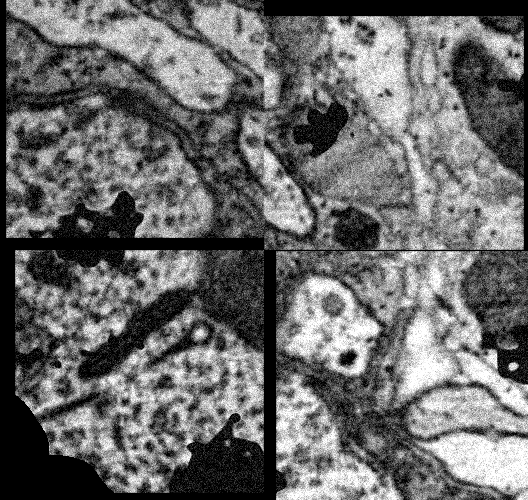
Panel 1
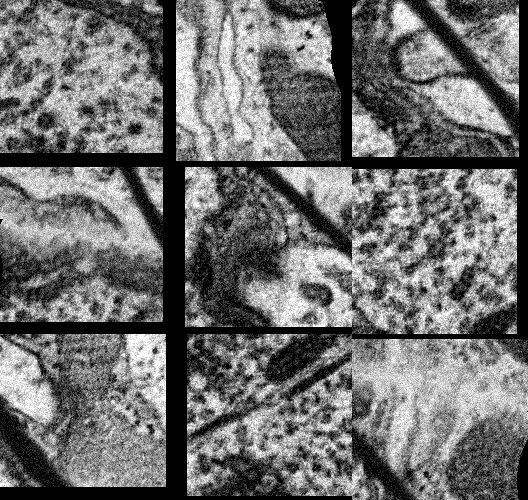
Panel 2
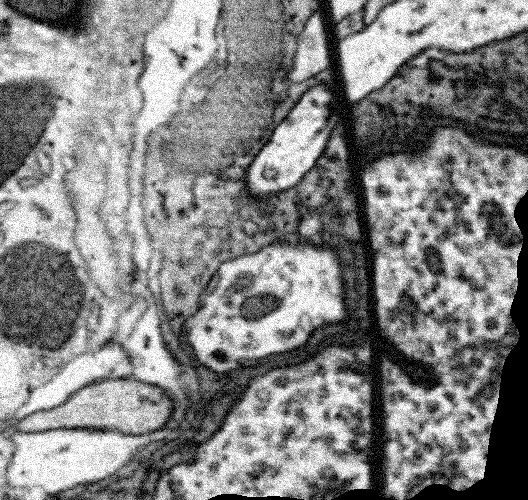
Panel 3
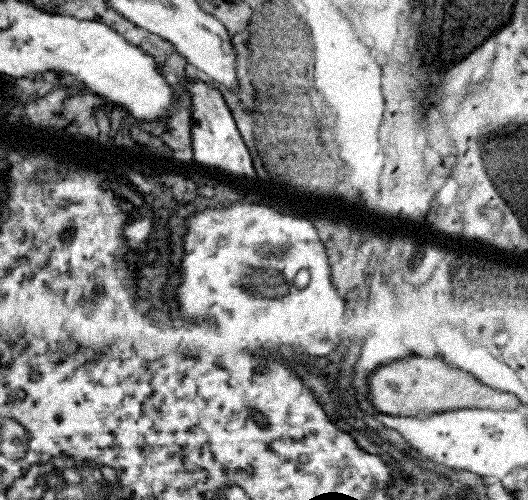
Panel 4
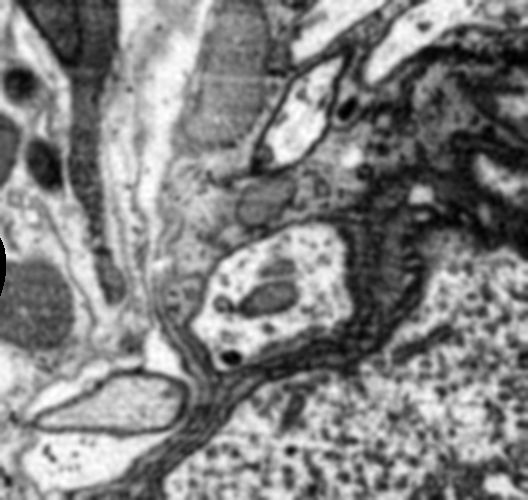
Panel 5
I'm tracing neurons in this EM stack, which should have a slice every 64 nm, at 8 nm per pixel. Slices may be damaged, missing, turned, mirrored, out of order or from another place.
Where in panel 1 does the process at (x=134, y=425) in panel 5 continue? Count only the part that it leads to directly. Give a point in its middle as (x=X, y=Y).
(x=450, y=409)

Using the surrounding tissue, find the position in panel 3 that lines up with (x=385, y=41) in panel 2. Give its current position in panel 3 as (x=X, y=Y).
(x=168, y=395)

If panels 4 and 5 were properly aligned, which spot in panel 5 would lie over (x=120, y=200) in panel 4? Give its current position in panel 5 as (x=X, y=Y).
(x=403, y=227)

